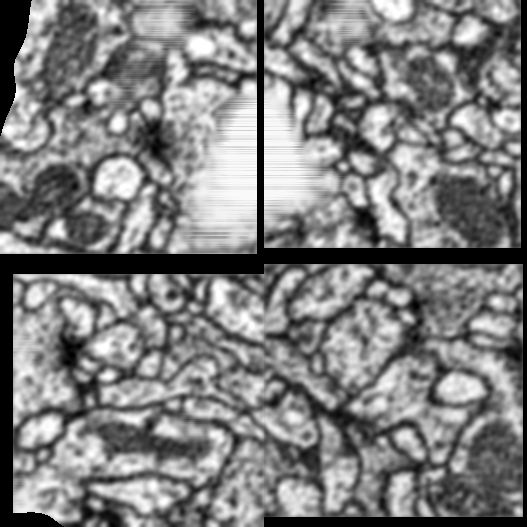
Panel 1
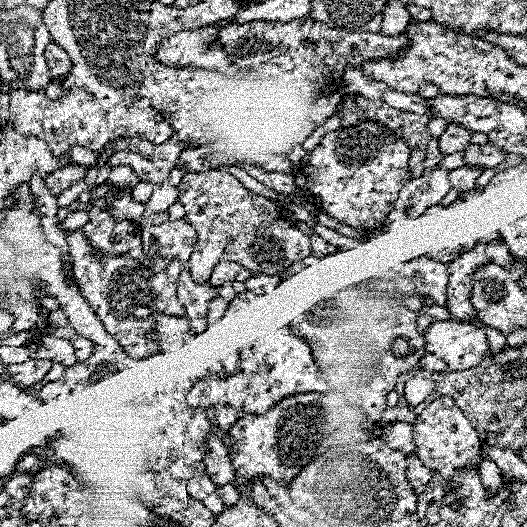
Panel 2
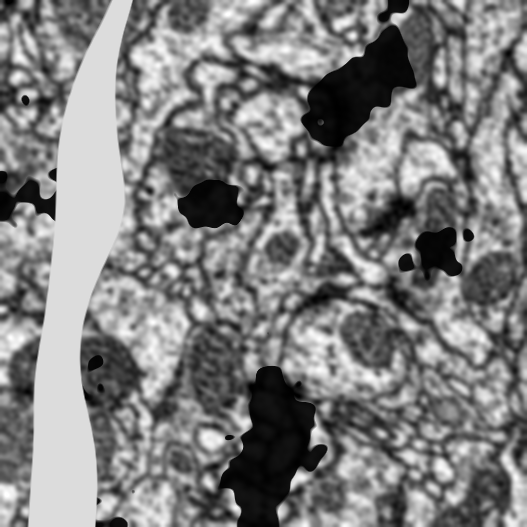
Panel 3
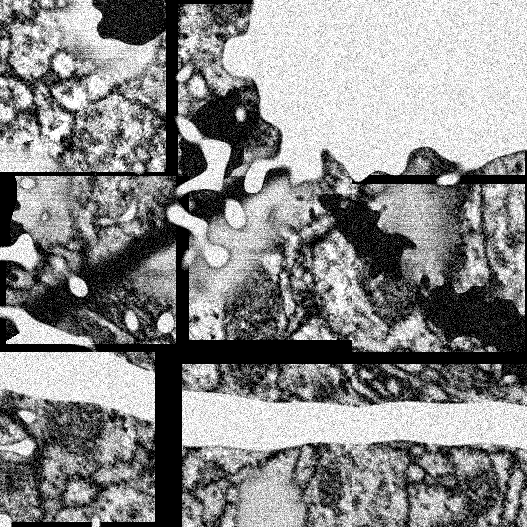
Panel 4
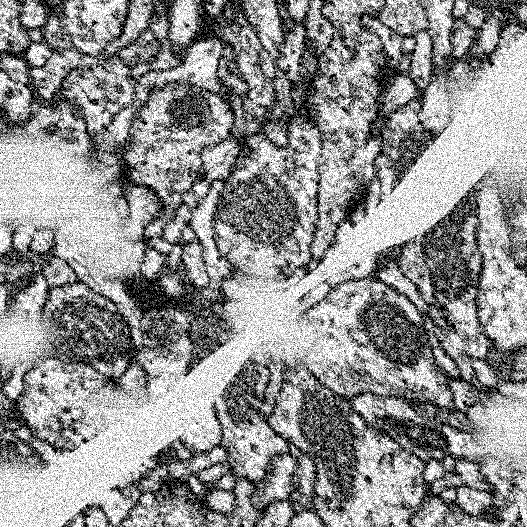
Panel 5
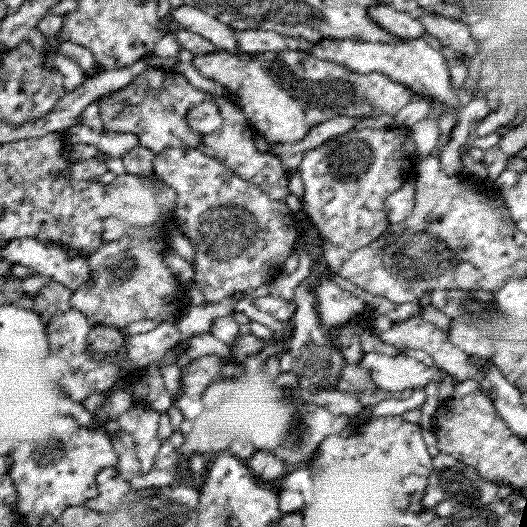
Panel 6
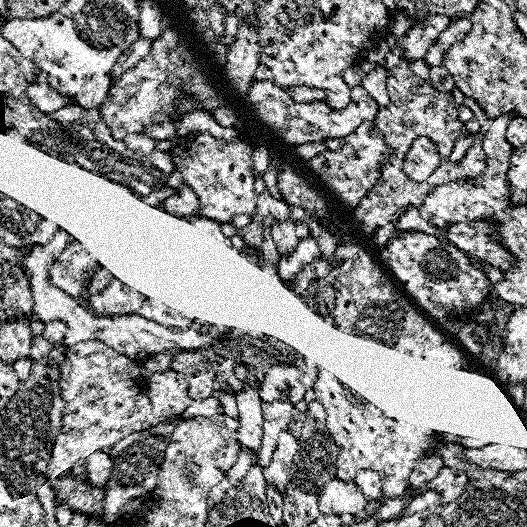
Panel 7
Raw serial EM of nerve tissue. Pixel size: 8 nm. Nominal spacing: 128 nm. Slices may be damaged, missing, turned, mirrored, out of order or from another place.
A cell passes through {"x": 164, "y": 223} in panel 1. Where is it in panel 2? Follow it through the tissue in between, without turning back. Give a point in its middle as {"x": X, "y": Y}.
{"x": 426, "y": 190}

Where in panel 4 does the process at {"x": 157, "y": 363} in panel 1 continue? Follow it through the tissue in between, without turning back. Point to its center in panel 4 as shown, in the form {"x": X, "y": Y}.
{"x": 468, "y": 386}

